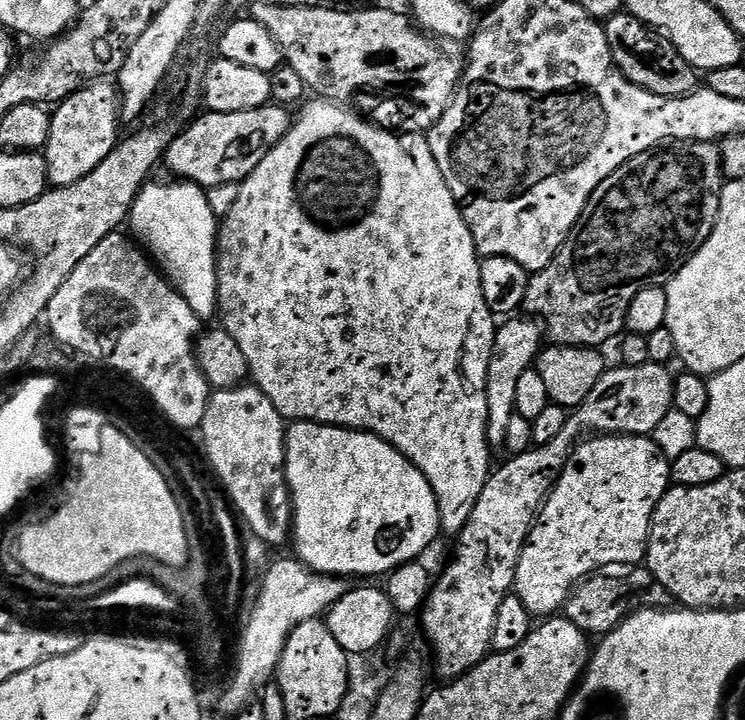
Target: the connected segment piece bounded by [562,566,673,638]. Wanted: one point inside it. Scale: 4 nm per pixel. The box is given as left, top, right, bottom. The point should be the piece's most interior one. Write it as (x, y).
(597, 605)

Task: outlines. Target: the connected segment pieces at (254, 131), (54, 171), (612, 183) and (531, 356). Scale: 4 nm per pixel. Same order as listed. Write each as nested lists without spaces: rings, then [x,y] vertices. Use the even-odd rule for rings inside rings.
[[[271,102],[262,108],[242,110],[234,114],[205,111],[184,133],[173,135],[166,153],[166,164],[180,182],[199,184],[201,188],[217,188],[223,184],[240,184],[266,158],[266,154],[292,127],[294,116],[289,109]]]
[[[89,84],[87,88],[61,101],[51,117],[50,138],[42,152],[51,187],[65,188],[81,181],[116,149],[116,127],[121,127],[122,121],[120,97],[115,87],[95,88]]]
[[[672,142],[626,161],[598,186],[598,190],[594,190],[580,221],[550,266],[529,275],[523,311],[528,311],[525,313],[529,317],[539,321],[552,344],[596,348],[604,346],[600,344],[607,340],[615,341],[625,331],[628,311],[639,292],[667,285],[702,247],[706,238],[710,238],[720,209],[720,191],[725,183],[722,152],[716,146]]]
[[[523,318],[524,320],[508,320],[496,329],[496,341],[492,347],[492,357],[488,367],[488,442],[493,446],[504,446],[507,442],[507,430],[510,420],[516,414],[516,393],[518,381],[522,374],[533,367],[537,356],[542,351],[542,328],[535,319]]]

